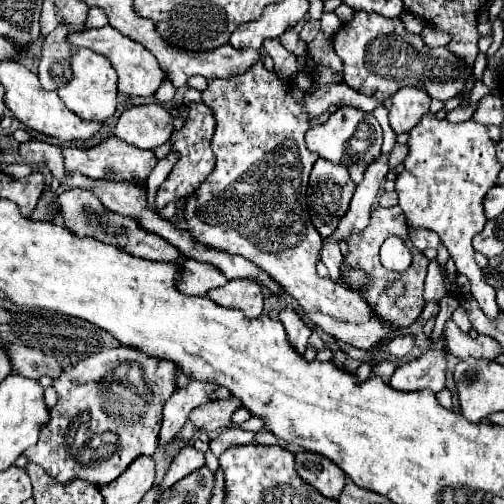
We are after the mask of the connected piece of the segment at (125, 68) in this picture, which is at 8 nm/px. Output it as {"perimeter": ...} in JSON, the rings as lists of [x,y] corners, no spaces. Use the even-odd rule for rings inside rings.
{"perimeter":[[[105,26],[99,30],[85,30],[79,34],[69,34],[69,42],[73,46],[83,46],[83,48],[89,48],[93,52],[107,56],[119,74],[119,92],[121,94],[153,96],[159,90],[161,82],[167,80],[167,74],[163,74],[163,70],[159,68],[159,62],[155,62],[155,56],[151,52],[147,52],[145,46],[119,34],[119,30],[115,30],[113,26]]]}

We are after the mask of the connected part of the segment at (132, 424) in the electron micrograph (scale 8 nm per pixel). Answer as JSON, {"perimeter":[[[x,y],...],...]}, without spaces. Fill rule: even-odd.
{"perimeter":[[[131,348],[101,350],[75,366],[69,366],[53,380],[59,394],[57,406],[51,408],[51,422],[41,430],[39,442],[25,450],[29,462],[39,464],[57,482],[71,482],[75,478],[103,486],[119,478],[125,468],[139,456],[151,456],[157,448],[157,434],[161,426],[161,410],[175,388],[175,366],[167,360],[145,356]]]}

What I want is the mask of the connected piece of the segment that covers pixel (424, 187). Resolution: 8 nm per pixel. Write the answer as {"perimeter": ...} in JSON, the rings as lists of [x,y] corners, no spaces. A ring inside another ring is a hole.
{"perimeter":[[[427,114],[409,132],[407,148],[409,154],[403,160],[405,170],[397,174],[395,192],[399,196],[399,206],[405,212],[407,224],[411,228],[425,228],[439,234],[443,246],[449,250],[459,274],[471,280],[471,294],[487,314],[487,318],[497,318],[499,308],[495,302],[495,288],[483,278],[481,268],[473,260],[471,238],[485,228],[483,198],[497,184],[497,176],[503,164],[495,158],[495,144],[487,134],[487,126],[467,120],[467,122],[447,122],[445,118],[435,118]]]}

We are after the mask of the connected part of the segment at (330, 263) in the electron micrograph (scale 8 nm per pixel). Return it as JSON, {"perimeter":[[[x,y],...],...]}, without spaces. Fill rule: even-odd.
{"perimeter":[[[325,238],[323,240],[321,262],[327,266],[329,274],[331,274],[331,270],[337,270],[339,272],[339,266],[343,264],[343,254],[339,252],[339,242],[331,242],[331,238]]]}

